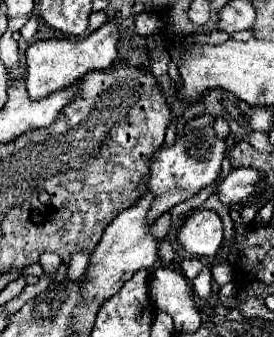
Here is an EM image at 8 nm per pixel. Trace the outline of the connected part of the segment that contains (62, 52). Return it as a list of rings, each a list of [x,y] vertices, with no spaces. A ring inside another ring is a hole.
[[[106,22],[98,30],[90,32],[88,36],[76,38],[76,40],[40,40],[36,44],[30,44],[26,50],[26,90],[30,98],[46,98],[56,90],[68,88],[74,82],[78,82],[86,72],[92,70],[106,70],[114,64],[118,58],[118,40],[120,40],[120,28],[116,22]]]

